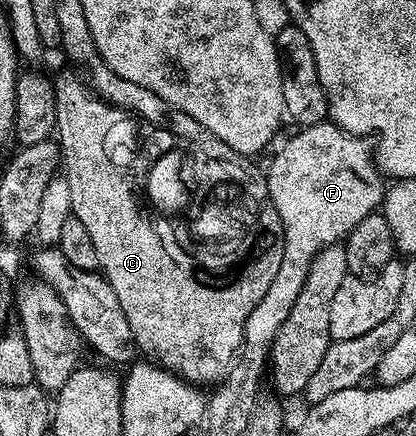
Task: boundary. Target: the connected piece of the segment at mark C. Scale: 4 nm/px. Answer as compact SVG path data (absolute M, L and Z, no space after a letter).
M61 72L53 80L55 92L55 118L57 119L56 143L61 150L60 167L67 186L71 190L71 215L83 222L91 243L95 246L95 254L99 258L99 271L105 281L115 290L115 298L119 298L119 306L123 306L123 314L127 314L128 325L134 334L136 351L152 363L183 377L187 383L198 386L216 386L233 365L237 351L243 342L243 326L247 322L251 310L259 306L263 294L271 287L275 274L279 274L279 266L283 263L283 222L275 209L268 210L262 217L266 237L261 241L262 249L259 262L250 265L245 275L237 280L229 290L213 292L203 290L193 280L193 272L189 272L189 260L185 256L161 256L159 238L147 226L143 214L151 211L145 198L143 182L150 175L149 167L153 160L165 156L175 145L175 137L166 128L156 124L148 124L138 120L131 112L124 112L102 100L84 79L81 80L73 72Z

